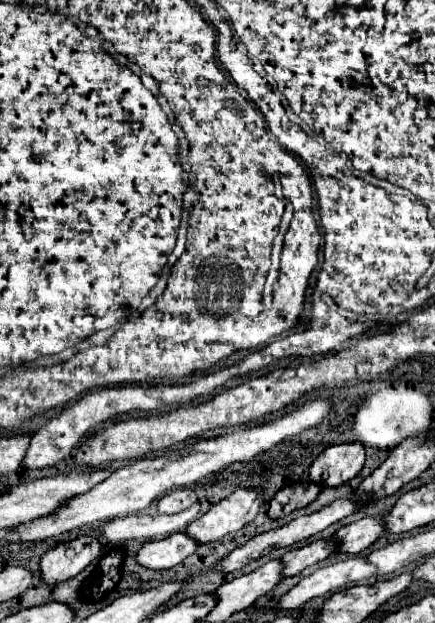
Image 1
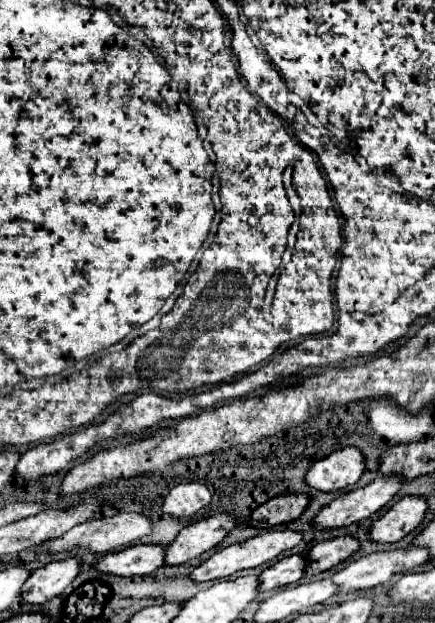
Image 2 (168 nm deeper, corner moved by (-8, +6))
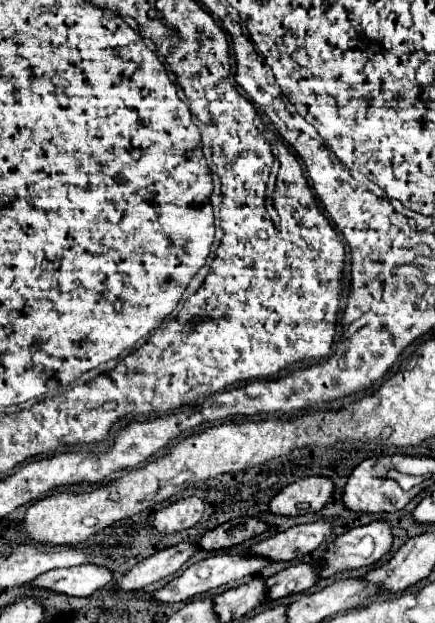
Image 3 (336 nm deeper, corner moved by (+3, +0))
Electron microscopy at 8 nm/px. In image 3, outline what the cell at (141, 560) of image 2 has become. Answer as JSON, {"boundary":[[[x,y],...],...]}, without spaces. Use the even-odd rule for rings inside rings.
{"boundary":[[[78,565],[68,569],[52,569],[32,581],[34,587],[50,589],[64,595],[88,597],[112,583],[112,571],[100,565]]]}

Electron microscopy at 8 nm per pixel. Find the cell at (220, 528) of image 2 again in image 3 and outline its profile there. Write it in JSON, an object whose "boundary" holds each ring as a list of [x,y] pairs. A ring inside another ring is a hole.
{"boundary":[[[180,541],[172,547],[166,547],[154,555],[150,555],[148,559],[140,561],[132,571],[128,571],[118,581],[118,589],[122,589],[122,591],[144,589],[146,585],[176,573],[198,551],[200,551],[200,547],[192,541]]]}

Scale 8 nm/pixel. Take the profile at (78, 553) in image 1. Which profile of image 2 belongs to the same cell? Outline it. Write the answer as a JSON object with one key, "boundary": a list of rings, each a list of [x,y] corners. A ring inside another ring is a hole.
{"boundary":[[[63,559],[35,569],[23,585],[21,599],[29,605],[45,605],[49,599],[63,593],[63,589],[77,577],[79,559]]]}

